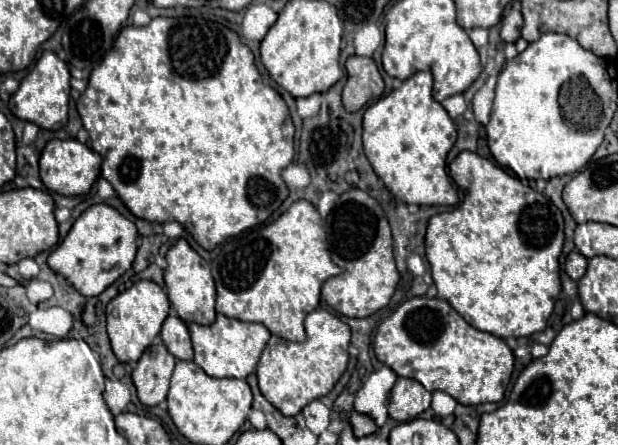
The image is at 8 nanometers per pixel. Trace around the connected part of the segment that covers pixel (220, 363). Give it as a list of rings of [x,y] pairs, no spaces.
[[[218,314],[214,324],[202,326],[202,324],[188,324],[192,346],[194,346],[194,362],[214,378],[246,378],[256,370],[256,364],[260,360],[260,354],[270,340],[270,332],[262,324],[242,322],[228,318],[224,314]]]

